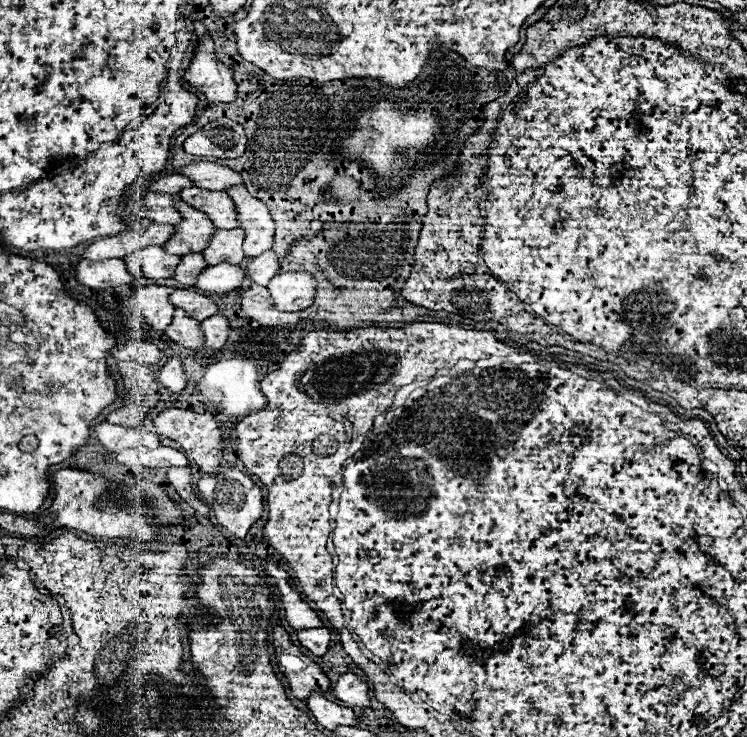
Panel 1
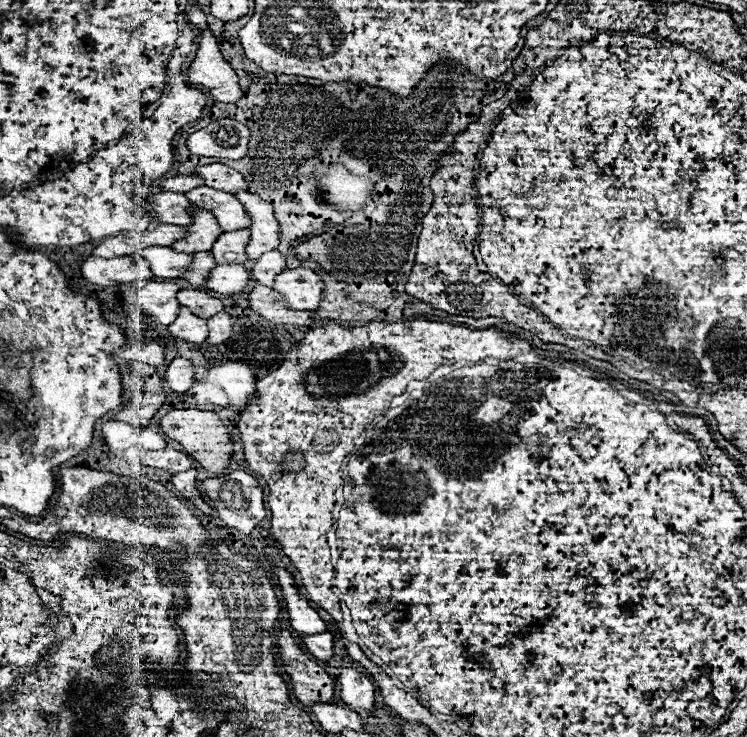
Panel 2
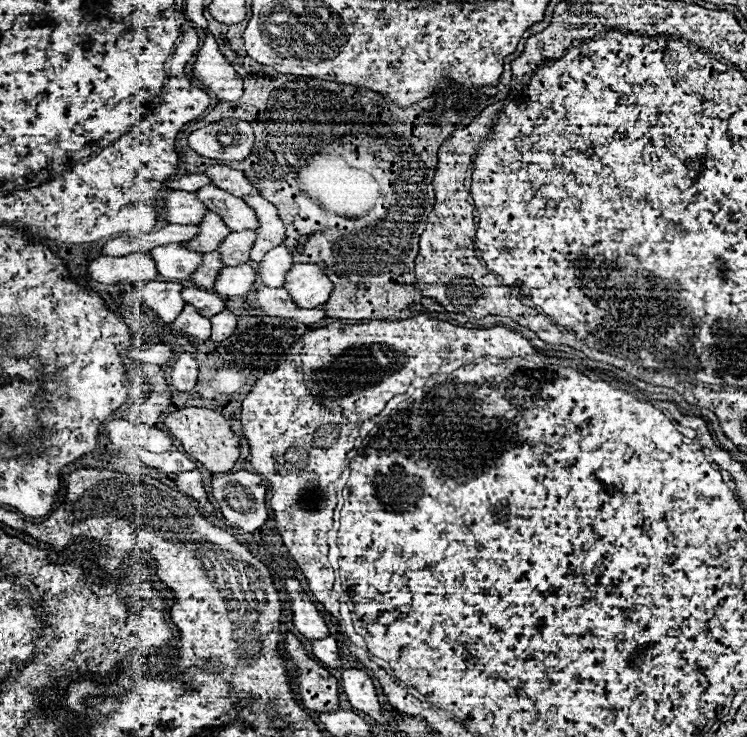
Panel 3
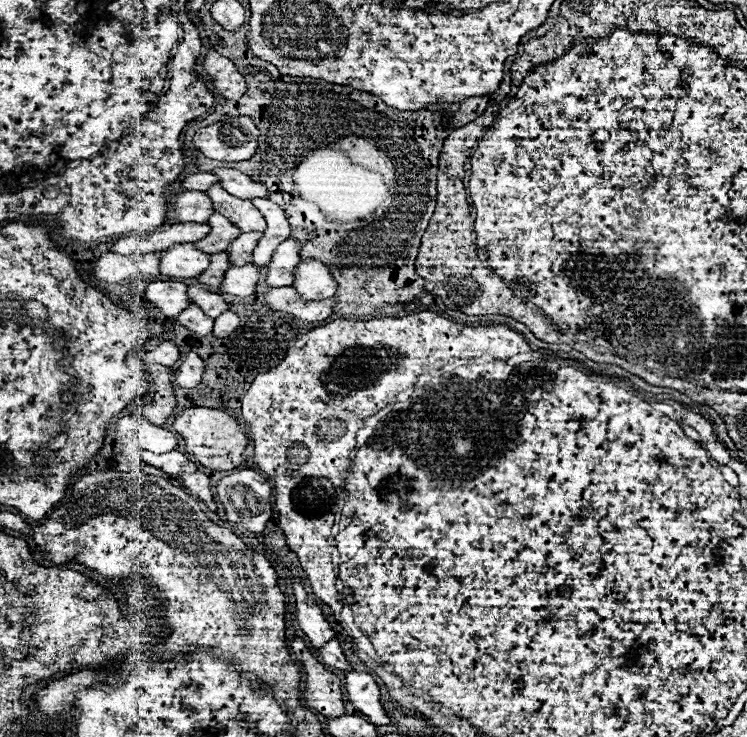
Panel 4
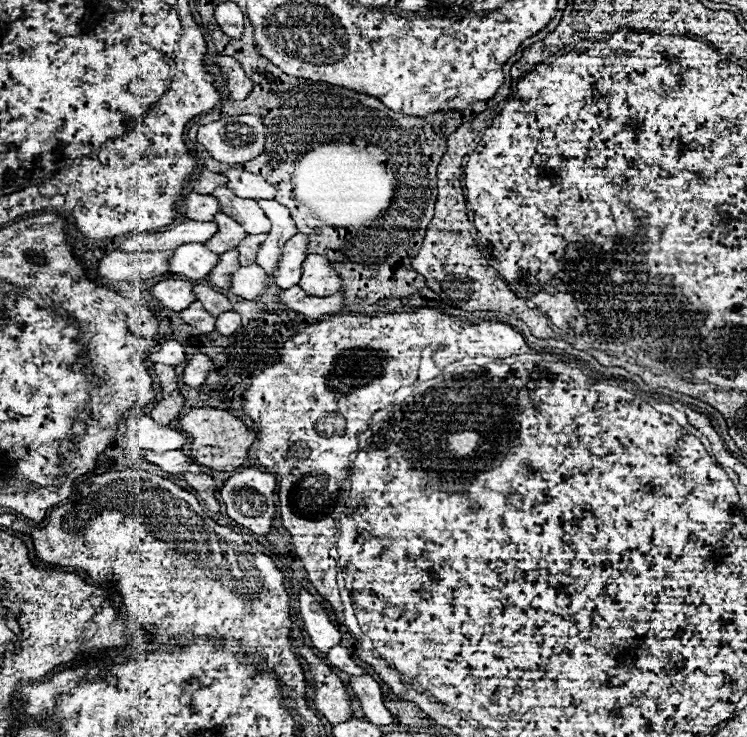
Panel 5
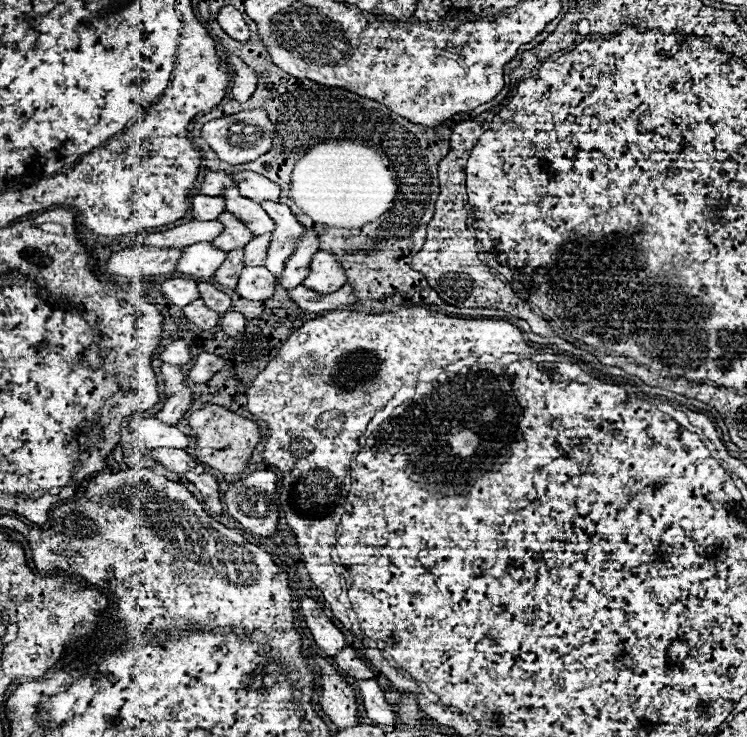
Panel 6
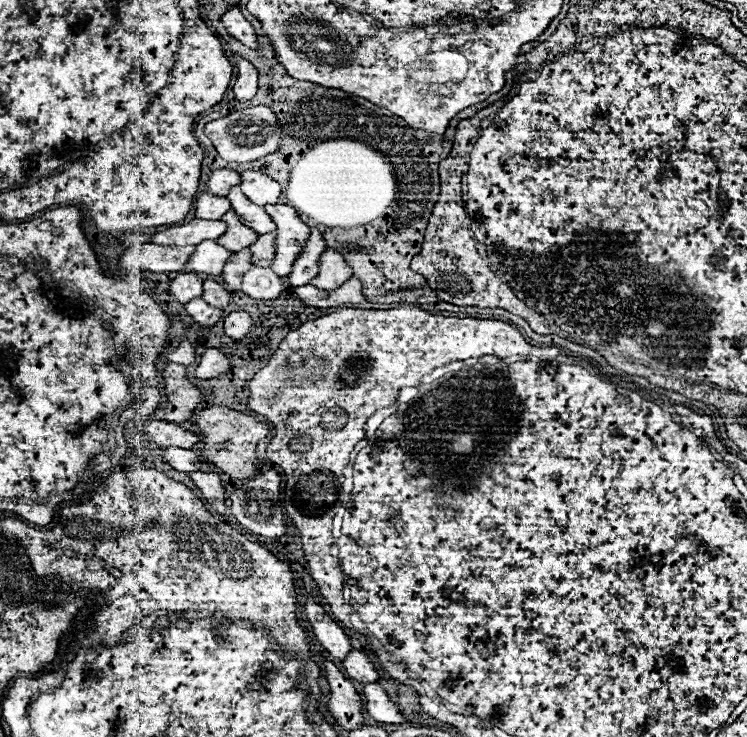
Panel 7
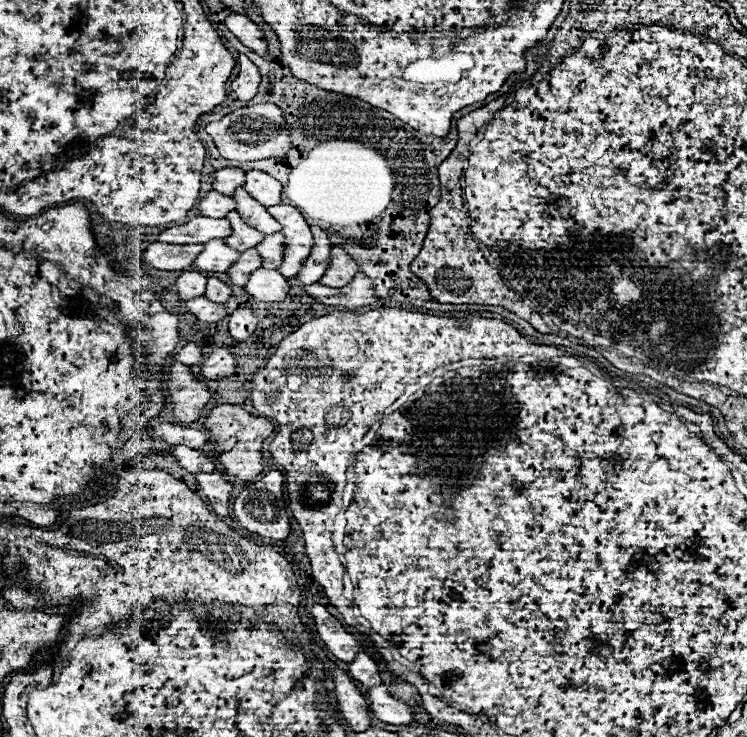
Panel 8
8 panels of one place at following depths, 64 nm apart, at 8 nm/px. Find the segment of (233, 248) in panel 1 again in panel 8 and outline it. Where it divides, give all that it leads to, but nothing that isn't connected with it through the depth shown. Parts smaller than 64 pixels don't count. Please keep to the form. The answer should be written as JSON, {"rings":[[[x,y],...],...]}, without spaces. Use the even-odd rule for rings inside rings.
{"rings":[[[276,232],[266,236],[258,246],[258,254],[262,256],[262,266],[268,270],[278,270],[280,260],[284,258],[284,234]]]}

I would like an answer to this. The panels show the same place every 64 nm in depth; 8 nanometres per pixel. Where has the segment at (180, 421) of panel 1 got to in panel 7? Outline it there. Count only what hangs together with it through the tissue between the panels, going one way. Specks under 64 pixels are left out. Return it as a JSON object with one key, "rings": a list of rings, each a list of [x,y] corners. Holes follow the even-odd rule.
{"rings":[[[210,406],[206,410],[202,410],[196,418],[196,424],[200,426],[200,434],[202,434],[202,446],[200,446],[200,456],[210,462],[216,464],[224,474],[236,478],[236,480],[248,480],[256,474],[258,466],[256,466],[256,446],[262,438],[266,438],[270,434],[270,426],[258,418],[252,418],[244,412],[232,410],[228,406]]]}

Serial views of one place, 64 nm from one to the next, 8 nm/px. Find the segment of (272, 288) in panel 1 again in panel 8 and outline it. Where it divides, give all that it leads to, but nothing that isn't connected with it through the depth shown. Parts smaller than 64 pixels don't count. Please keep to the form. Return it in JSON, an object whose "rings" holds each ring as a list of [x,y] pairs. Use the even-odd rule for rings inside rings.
{"rings":[[[334,246],[332,248],[332,262],[330,262],[326,274],[322,276],[320,284],[330,286],[330,288],[342,288],[344,284],[348,284],[352,280],[352,276],[356,272],[358,272],[356,260],[352,260],[348,256],[348,252],[344,252],[344,248]]]}

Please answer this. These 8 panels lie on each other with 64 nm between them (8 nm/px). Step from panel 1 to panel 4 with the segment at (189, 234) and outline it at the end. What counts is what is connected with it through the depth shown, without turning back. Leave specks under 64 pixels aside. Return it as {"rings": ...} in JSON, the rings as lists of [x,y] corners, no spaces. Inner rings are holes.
{"rings":[[[214,212],[208,220],[210,224],[210,234],[204,238],[204,240],[198,240],[194,246],[200,248],[202,252],[208,252],[208,254],[218,254],[218,252],[226,252],[228,250],[228,244],[232,244],[232,240],[236,236],[240,236],[240,230],[226,218],[226,216],[220,216],[218,212]]]}

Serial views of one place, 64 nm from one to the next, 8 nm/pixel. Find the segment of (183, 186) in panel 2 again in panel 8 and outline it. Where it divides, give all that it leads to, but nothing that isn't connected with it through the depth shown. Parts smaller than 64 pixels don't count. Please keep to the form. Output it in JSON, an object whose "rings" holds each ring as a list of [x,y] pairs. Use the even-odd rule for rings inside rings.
{"rings":[[[222,168],[216,172],[216,182],[214,182],[214,190],[226,196],[232,196],[232,192],[240,186],[244,186],[246,182],[246,172],[240,168]]]}

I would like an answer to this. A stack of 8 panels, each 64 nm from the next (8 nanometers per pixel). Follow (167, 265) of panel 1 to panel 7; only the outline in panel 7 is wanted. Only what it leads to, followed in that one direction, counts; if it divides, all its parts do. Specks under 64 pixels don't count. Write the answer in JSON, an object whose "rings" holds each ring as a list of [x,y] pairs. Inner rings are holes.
{"rings":[[[204,240],[198,244],[196,252],[190,256],[188,264],[184,266],[184,272],[196,272],[204,276],[218,276],[224,270],[224,264],[230,260],[234,252],[228,252],[226,248],[220,248],[216,240]]]}

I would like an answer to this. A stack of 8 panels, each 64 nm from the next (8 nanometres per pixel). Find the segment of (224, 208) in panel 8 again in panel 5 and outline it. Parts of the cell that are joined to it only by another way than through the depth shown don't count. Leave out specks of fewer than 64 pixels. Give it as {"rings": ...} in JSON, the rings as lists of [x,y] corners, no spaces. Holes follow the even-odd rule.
{"rings":[[[192,192],[186,196],[186,200],[182,204],[182,212],[188,220],[212,222],[212,216],[216,216],[216,212],[220,212],[220,204],[214,196]]]}

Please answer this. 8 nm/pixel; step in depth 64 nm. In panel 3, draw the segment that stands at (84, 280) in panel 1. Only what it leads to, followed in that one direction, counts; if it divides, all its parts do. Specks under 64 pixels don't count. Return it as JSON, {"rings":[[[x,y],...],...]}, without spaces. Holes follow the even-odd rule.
{"rings":[[[148,254],[136,256],[98,256],[90,262],[88,274],[92,280],[102,284],[156,280],[156,262]]]}

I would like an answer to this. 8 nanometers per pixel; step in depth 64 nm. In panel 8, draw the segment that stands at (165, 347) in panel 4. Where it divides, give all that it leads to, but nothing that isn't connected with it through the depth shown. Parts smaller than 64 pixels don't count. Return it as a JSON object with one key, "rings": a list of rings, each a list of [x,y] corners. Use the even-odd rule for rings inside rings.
{"rings":[[[188,342],[176,356],[174,356],[178,362],[186,364],[186,366],[194,366],[202,360],[202,350],[194,344],[194,342]]]}

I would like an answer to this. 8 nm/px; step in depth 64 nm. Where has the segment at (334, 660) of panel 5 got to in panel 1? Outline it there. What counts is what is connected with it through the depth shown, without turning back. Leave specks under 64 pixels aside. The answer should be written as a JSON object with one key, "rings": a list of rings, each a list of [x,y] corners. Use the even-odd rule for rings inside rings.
{"rings":[[[328,628],[298,630],[298,640],[314,656],[324,656],[328,652],[328,646],[330,646],[330,632],[328,632]]]}

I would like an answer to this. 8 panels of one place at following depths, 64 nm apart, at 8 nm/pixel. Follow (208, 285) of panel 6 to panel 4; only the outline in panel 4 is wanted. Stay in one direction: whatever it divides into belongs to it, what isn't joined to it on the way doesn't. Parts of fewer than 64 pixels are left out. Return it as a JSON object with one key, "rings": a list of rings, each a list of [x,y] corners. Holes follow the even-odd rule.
{"rings":[[[194,284],[188,288],[188,296],[194,304],[198,304],[210,318],[220,316],[220,312],[228,310],[228,302],[224,300],[222,294],[212,292],[208,288],[204,288],[202,284]]]}

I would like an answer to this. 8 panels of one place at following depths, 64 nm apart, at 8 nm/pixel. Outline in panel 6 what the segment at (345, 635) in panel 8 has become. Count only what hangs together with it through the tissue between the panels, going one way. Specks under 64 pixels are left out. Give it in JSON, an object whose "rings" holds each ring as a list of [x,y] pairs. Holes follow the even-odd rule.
{"rings":[[[304,598],[302,600],[302,610],[308,622],[308,628],[312,630],[312,636],[316,640],[316,644],[333,657],[334,652],[340,648],[346,648],[346,640],[344,634],[336,628],[336,624],[326,616],[326,612],[322,608],[318,608],[318,602],[314,602],[312,598]]]}

